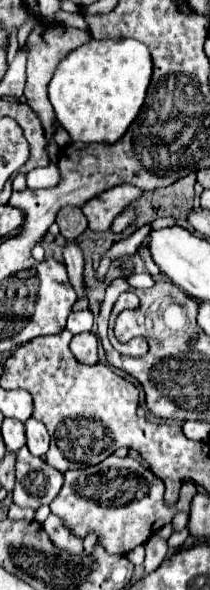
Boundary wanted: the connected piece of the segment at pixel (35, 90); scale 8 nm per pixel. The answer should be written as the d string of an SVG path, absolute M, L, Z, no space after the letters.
M44 19L42 21L36 21L34 25L34 31L30 31L28 35L28 43L26 43L26 57L28 57L28 67L26 67L26 75L28 75L28 81L26 81L26 89L24 89L24 97L30 105L30 109L40 117L40 123L44 125L44 133L46 133L46 139L48 141L54 141L54 135L56 135L56 117L54 117L54 109L48 101L48 95L46 95L46 85L60 61L60 57L64 57L68 51L84 45L86 41L90 39L88 31L80 31L80 29L72 29L72 27L66 27L66 25L46 25Z

